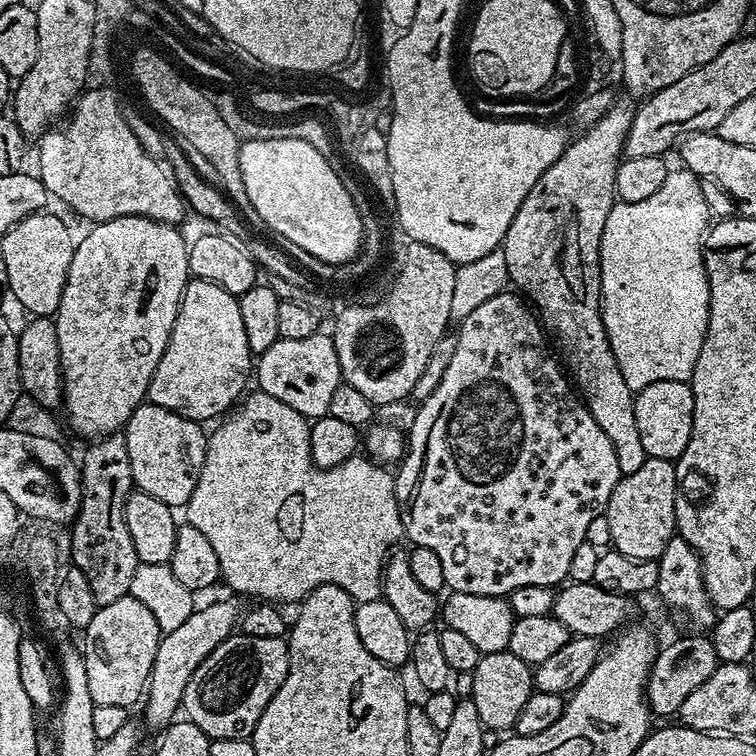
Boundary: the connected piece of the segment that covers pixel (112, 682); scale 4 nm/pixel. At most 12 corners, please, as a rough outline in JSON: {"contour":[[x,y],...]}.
{"contour":[[130,595],[82,629],[93,704],[145,695],[161,635]]}

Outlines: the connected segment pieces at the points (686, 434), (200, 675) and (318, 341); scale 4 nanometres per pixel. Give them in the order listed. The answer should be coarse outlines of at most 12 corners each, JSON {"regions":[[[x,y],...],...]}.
{"regions":[[[691,383],[635,393],[630,420],[645,457],[677,461],[694,422]],[[233,634],[194,670],[182,712],[247,740],[288,673],[288,641]],[[328,334],[259,353],[259,391],[309,418],[342,382]]]}

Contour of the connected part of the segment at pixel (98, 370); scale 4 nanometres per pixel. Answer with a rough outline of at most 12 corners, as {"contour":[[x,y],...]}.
{"contour":[[142,216],[76,244],[56,313],[63,411],[119,433],[190,279]]}

